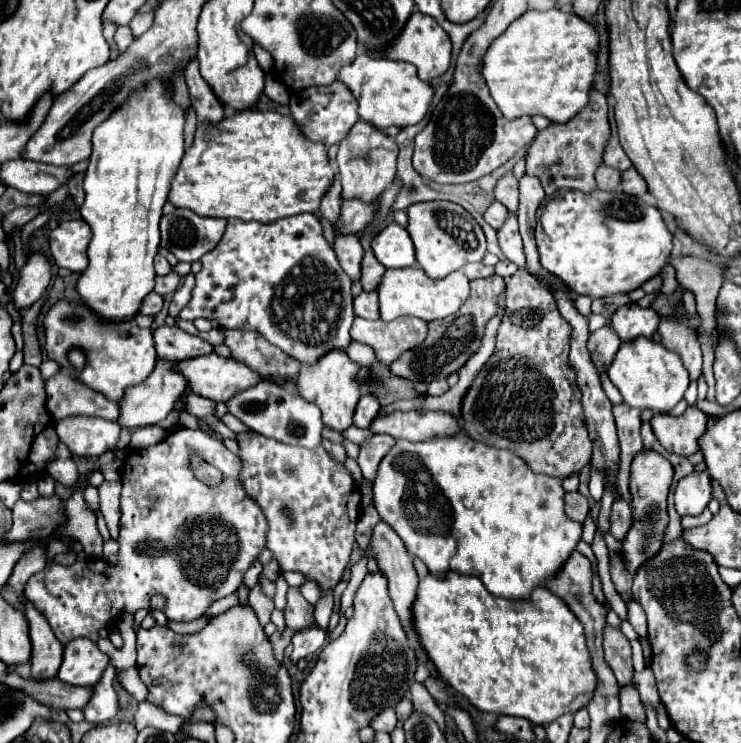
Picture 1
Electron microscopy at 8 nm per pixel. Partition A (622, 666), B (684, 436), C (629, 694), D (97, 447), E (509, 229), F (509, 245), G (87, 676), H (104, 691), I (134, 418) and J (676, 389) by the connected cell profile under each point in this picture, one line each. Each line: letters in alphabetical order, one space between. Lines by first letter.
A
B
C
D
E F
G
H
I
J

